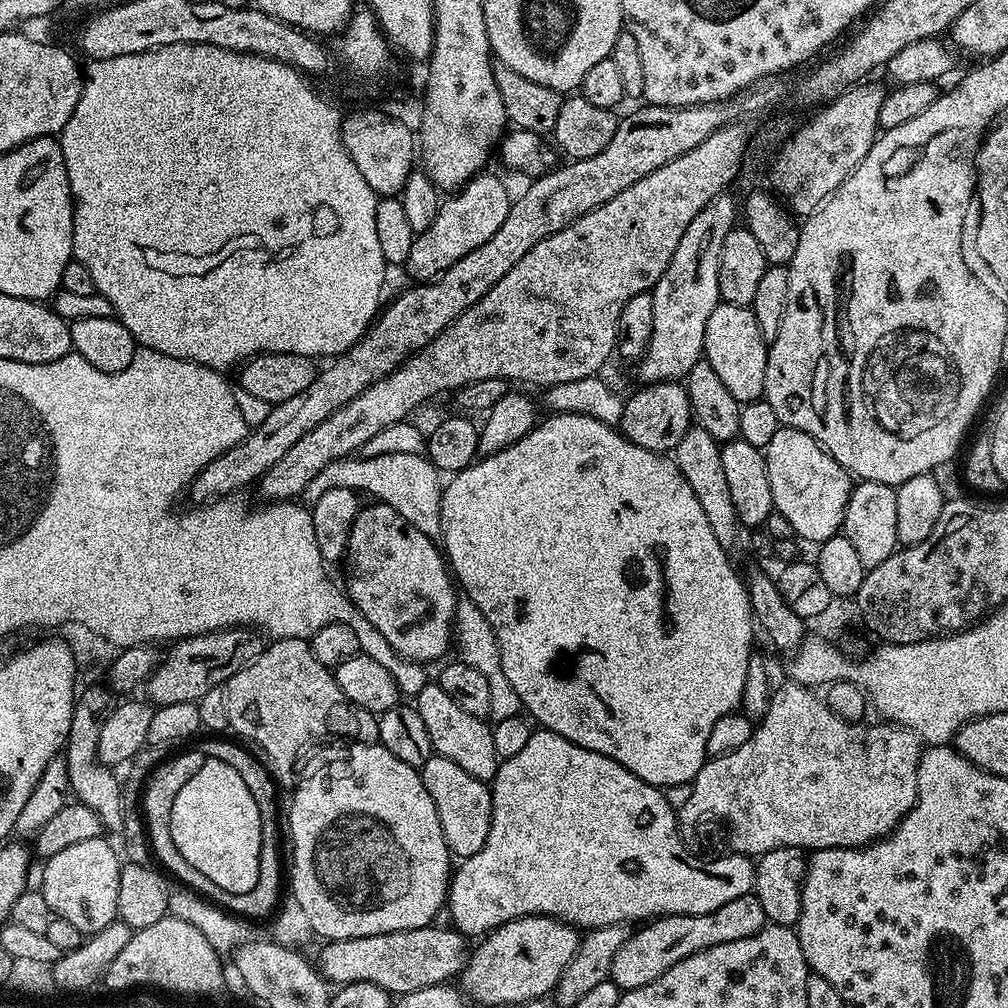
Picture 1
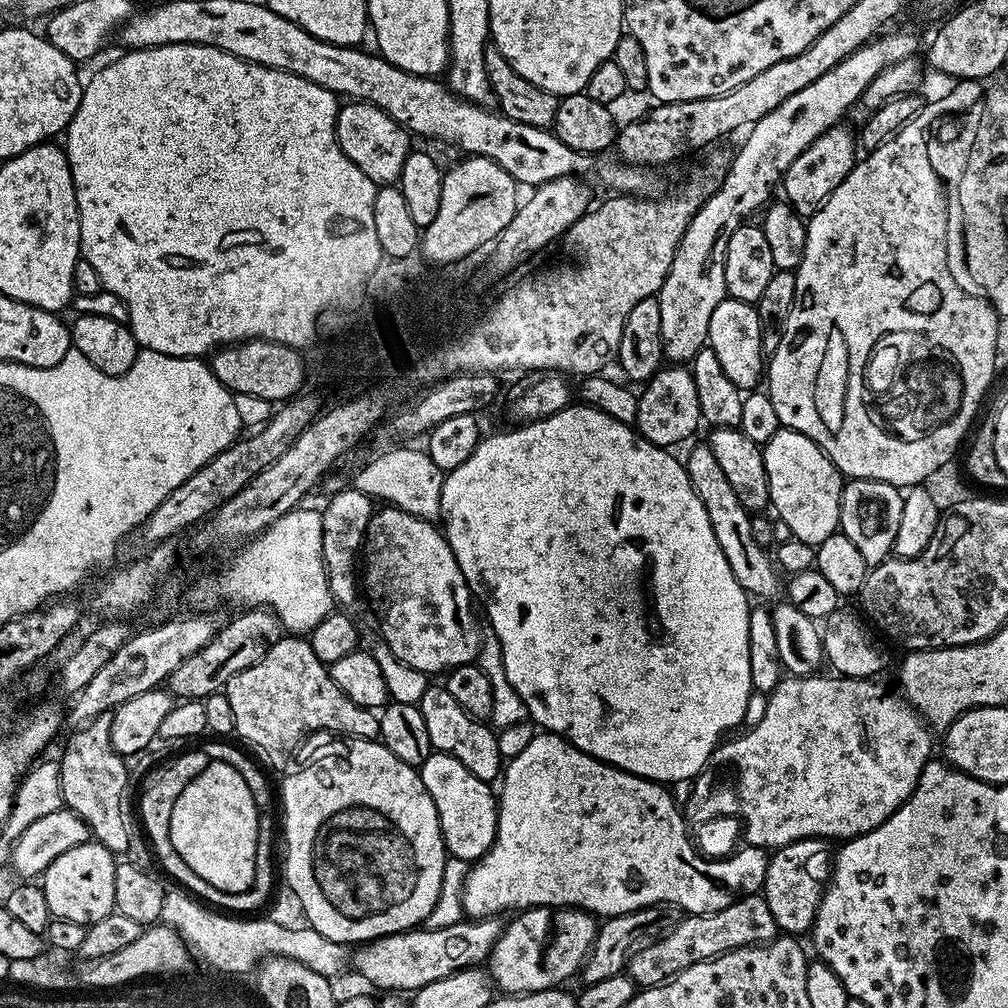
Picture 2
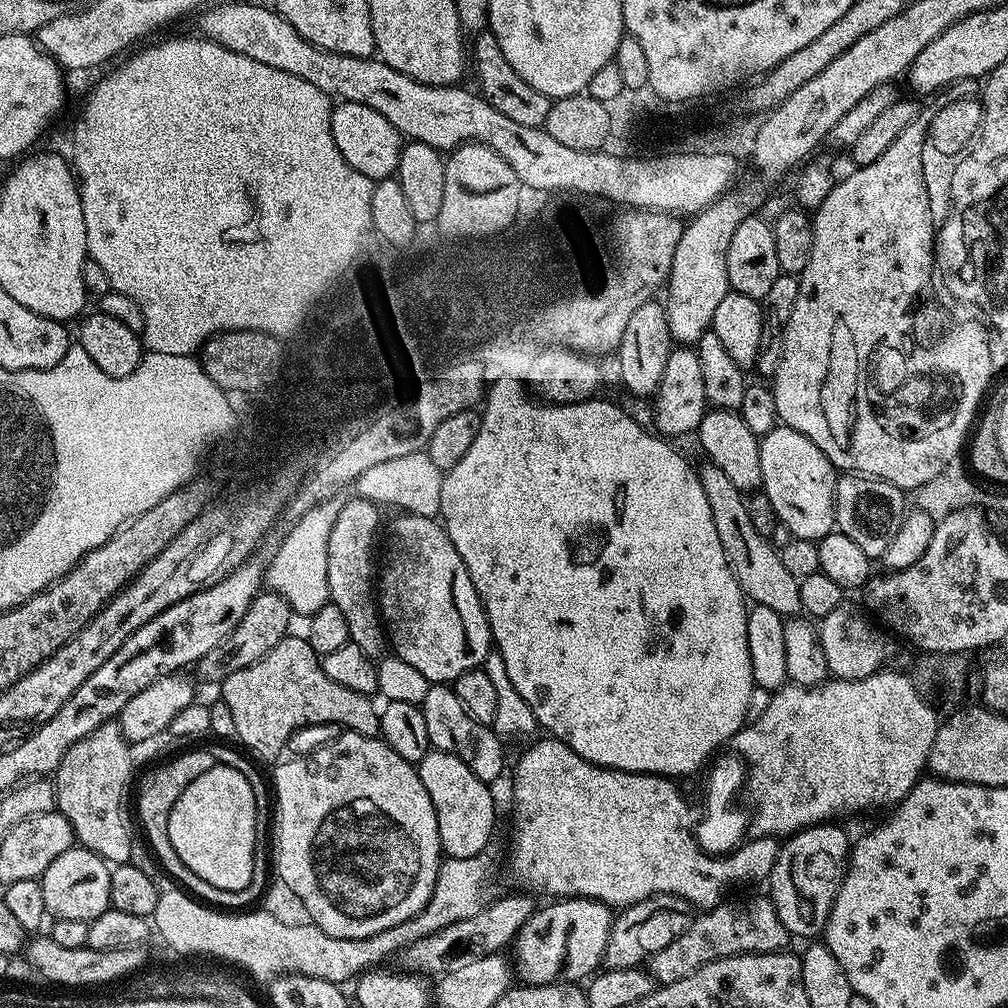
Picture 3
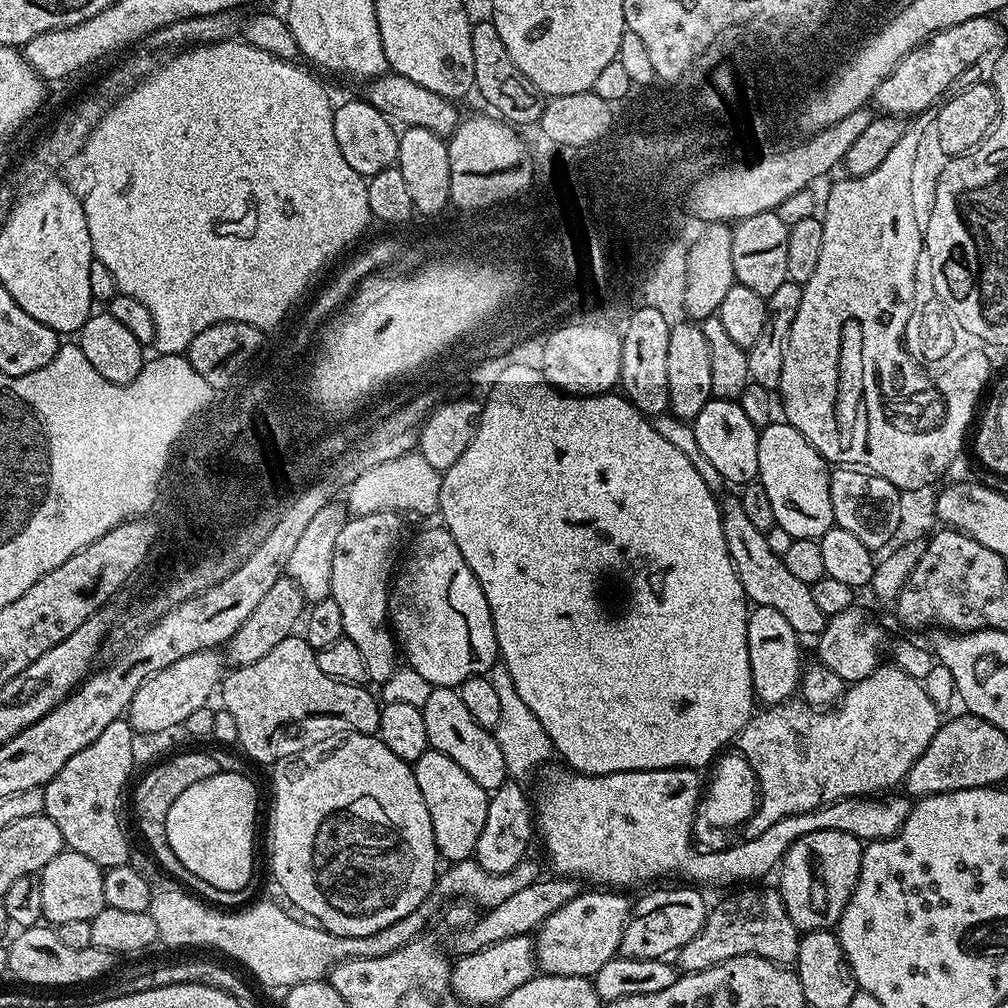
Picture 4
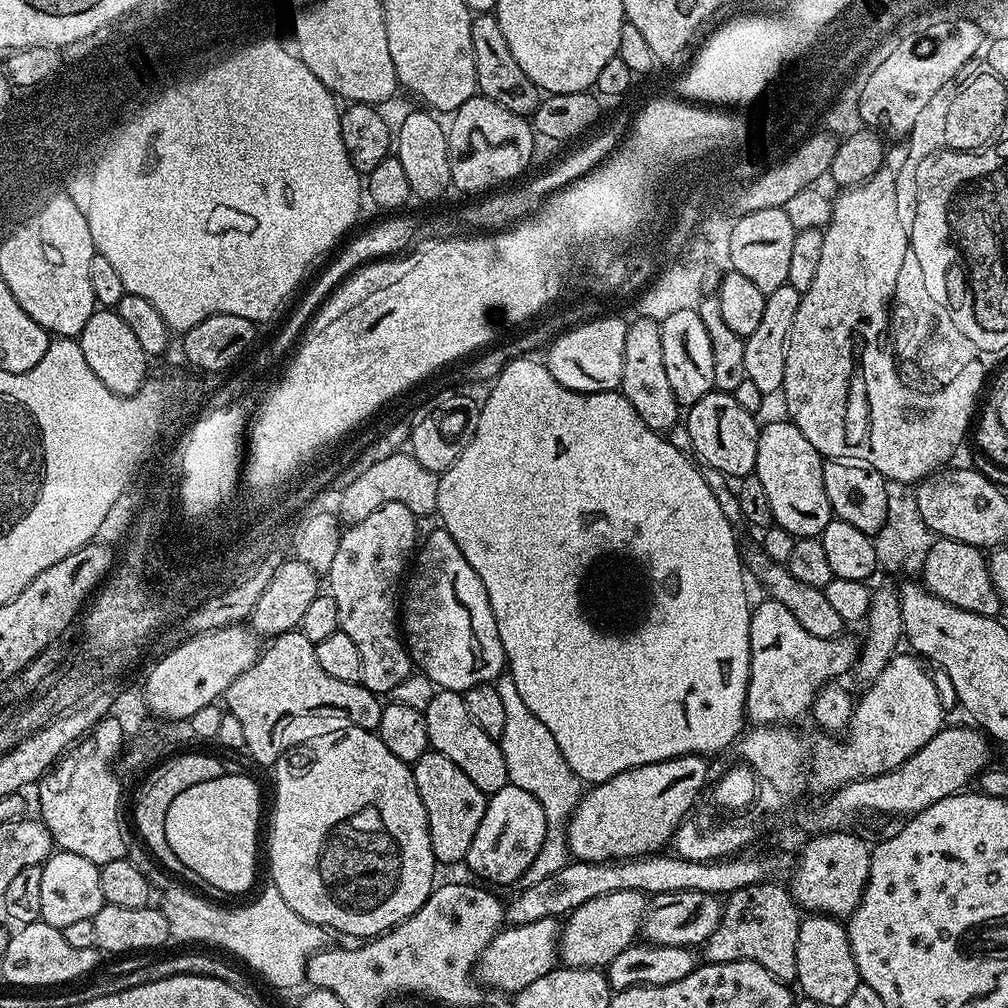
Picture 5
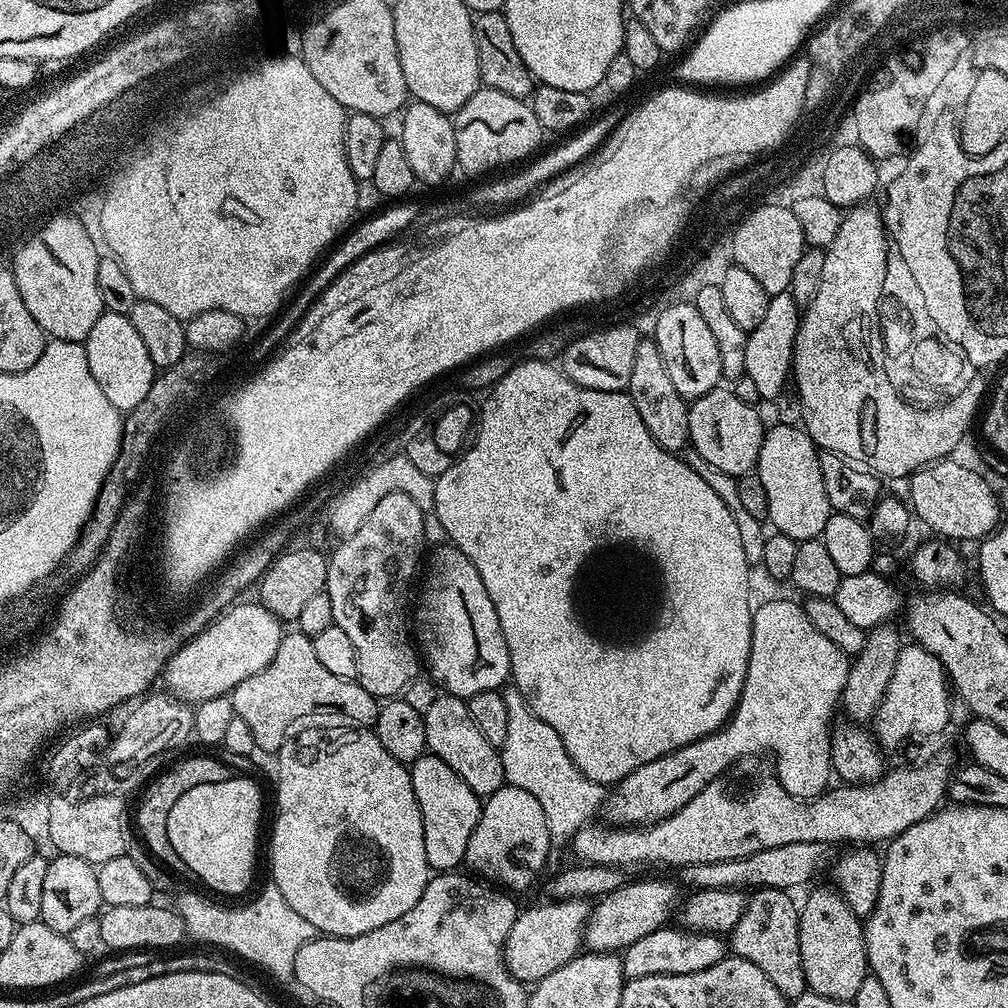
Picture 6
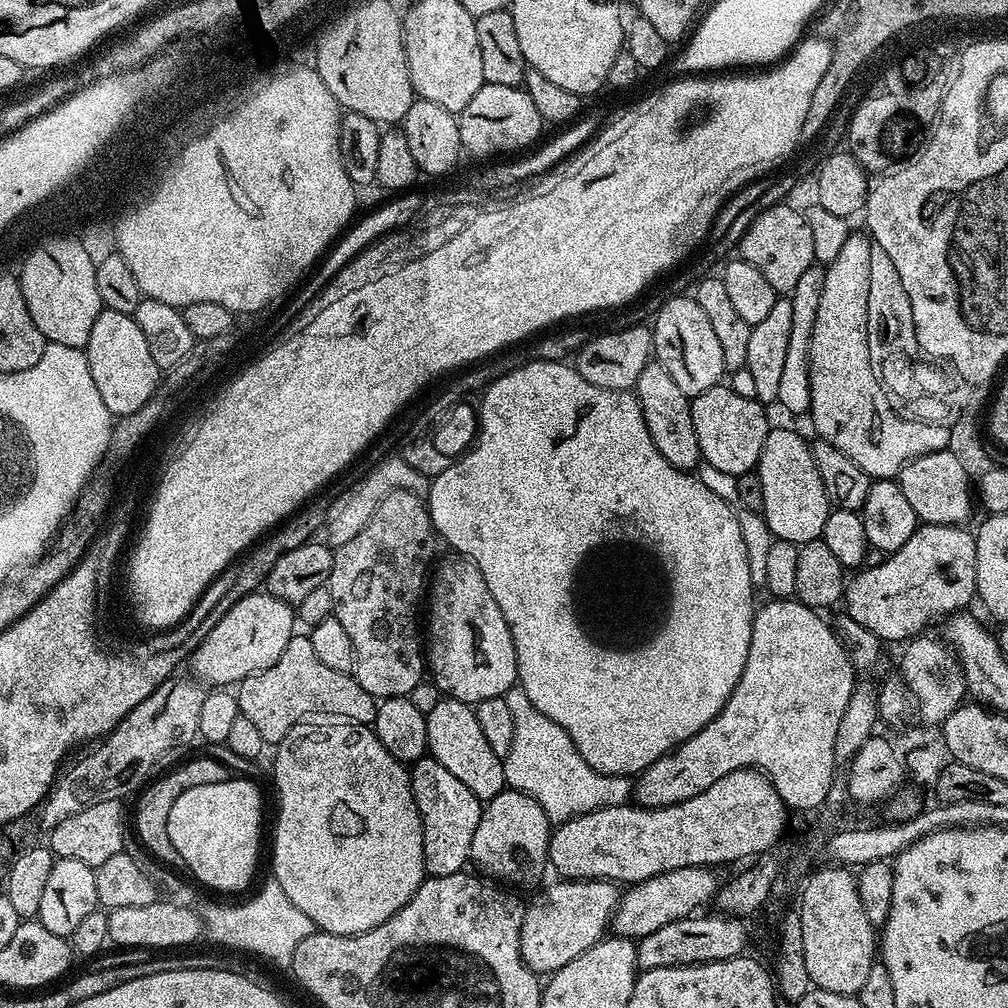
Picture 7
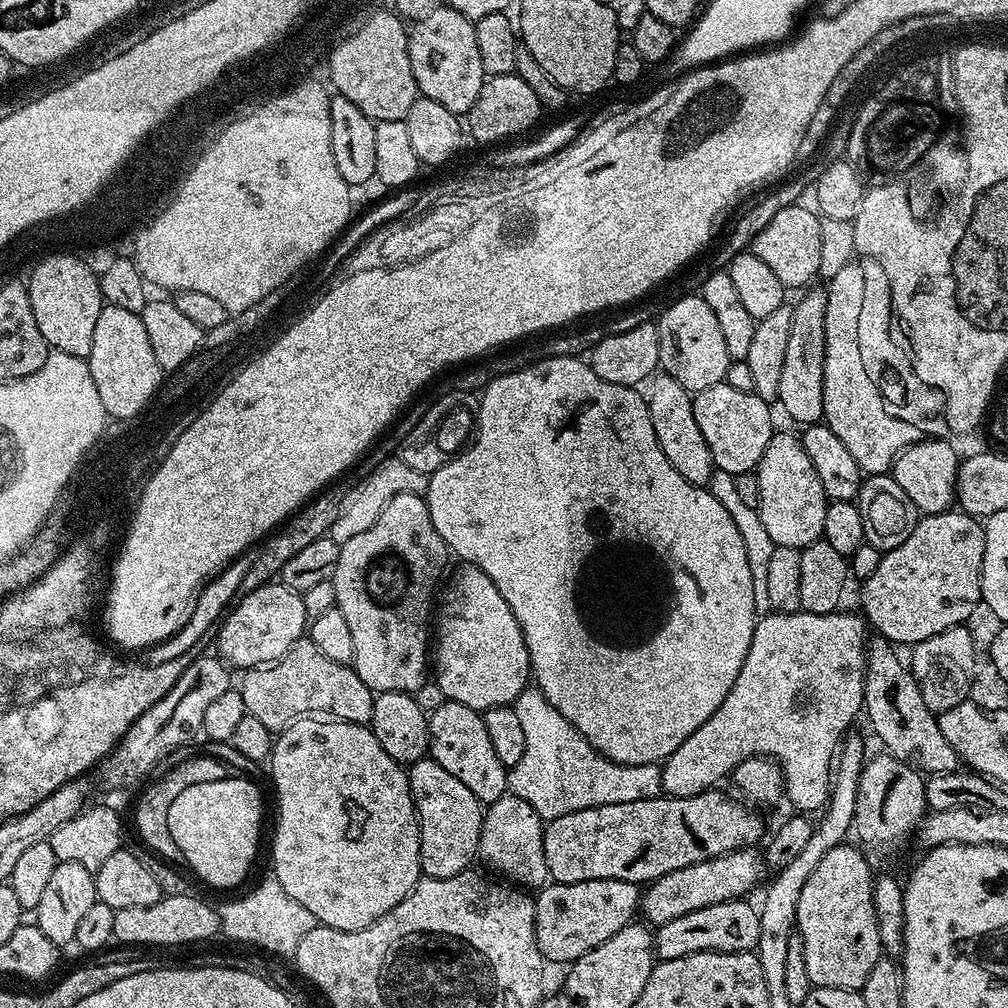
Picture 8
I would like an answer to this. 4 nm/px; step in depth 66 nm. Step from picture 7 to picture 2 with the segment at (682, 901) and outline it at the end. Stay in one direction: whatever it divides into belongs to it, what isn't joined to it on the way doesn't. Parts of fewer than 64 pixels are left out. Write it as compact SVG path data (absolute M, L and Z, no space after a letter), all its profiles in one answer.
M525 908L509 920L512 921L503 925L498 942L486 961L486 971L493 985L504 994L537 992L563 985L563 980L570 979L575 972L577 975L583 969L598 927L597 917L583 912L581 908Z

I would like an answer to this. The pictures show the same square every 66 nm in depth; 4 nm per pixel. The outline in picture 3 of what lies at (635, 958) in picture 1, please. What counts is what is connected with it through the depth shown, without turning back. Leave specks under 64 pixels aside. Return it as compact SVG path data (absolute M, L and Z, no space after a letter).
M767 895L748 896L744 904L725 902L709 908L693 919L692 925L670 946L658 950L658 954L649 956L646 961L648 972L657 985L673 984L682 978L690 978L702 966L727 956L741 956L747 952L782 952L789 947L790 937L786 926L778 919L778 910L774 910Z

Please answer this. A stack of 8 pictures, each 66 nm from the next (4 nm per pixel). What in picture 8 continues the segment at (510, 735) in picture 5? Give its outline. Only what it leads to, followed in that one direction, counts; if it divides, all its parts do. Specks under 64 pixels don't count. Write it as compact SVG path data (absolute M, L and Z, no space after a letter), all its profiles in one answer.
M524 688L522 694L518 694L518 698L511 704L511 708L514 714L518 714L526 744L522 746L522 758L518 758L515 766L508 769L508 792L525 799L544 822L562 818L562 814L574 814L574 810L610 806L618 802L634 802L661 795L660 768L657 765L630 766L606 758L598 750L594 750L590 742L586 742L584 735L570 722L566 722L566 718L562 718L562 714L558 714L558 710L550 706L550 702L546 702L539 688Z

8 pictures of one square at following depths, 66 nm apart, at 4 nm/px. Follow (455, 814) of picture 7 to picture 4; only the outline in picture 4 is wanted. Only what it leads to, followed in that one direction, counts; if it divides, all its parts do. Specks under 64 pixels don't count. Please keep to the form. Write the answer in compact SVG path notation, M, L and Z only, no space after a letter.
M426 751L422 758L418 758L412 764L414 778L418 778L418 790L422 790L422 798L426 802L426 810L430 810L430 826L434 826L434 842L439 859L444 862L455 862L458 860L471 860L475 857L476 847L478 846L479 835L486 824L487 806L490 793L478 786L454 758L446 758L446 754L441 752Z

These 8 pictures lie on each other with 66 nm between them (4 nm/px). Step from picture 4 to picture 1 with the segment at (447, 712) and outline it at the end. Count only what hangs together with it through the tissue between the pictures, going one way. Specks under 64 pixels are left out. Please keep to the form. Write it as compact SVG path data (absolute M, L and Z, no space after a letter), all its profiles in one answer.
M428 682L414 697L414 707L422 714L422 723L430 733L430 742L435 755L450 758L450 762L458 762L466 774L474 774L474 778L491 782L500 769L501 757L496 756L496 740L487 728L485 721L474 714L466 714L446 690L442 690L439 682Z

